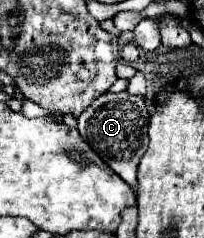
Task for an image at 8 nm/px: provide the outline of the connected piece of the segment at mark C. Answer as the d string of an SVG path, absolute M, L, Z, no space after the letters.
M105 92L95 98L91 106L77 118L81 138L129 184L137 186L137 164L147 150L147 126L151 118L151 106L143 96L131 96L129 92L113 94Z

